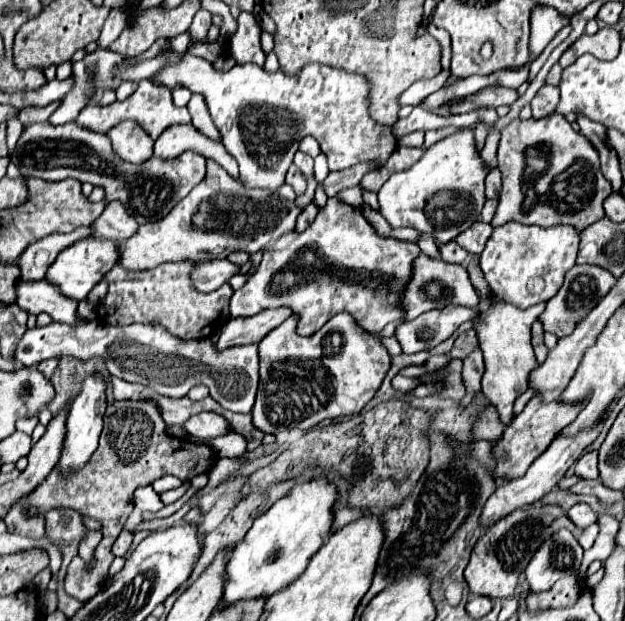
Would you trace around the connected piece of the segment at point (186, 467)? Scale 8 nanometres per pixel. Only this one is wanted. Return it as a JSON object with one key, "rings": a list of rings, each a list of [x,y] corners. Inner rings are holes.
{"rings":[[[144,399],[114,401],[112,405],[108,405],[104,413],[104,429],[100,435],[100,445],[94,451],[92,459],[86,463],[86,467],[72,475],[60,475],[56,469],[52,469],[46,481],[40,483],[30,497],[22,497],[18,503],[14,503],[10,513],[4,517],[4,523],[10,533],[40,539],[45,535],[44,514],[50,509],[56,507],[78,509],[82,515],[100,519],[104,539],[96,549],[94,567],[86,569],[85,563],[77,555],[69,564],[64,579],[64,589],[68,595],[72,595],[78,601],[88,601],[100,591],[108,575],[108,569],[114,561],[110,549],[118,533],[124,529],[128,515],[134,509],[134,491],[138,487],[152,485],[162,475],[176,475],[178,479],[188,481],[194,475],[210,473],[216,461],[218,457],[210,447],[194,445],[192,441],[168,435],[164,419],[150,401]],[[28,507],[35,507],[38,515],[34,518],[26,517],[24,509]]]}

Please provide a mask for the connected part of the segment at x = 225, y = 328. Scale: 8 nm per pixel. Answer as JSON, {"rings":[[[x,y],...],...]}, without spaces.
{"rings":[[[276,307],[270,311],[260,311],[258,315],[246,319],[230,319],[228,323],[222,325],[216,347],[226,349],[230,345],[258,343],[266,337],[266,333],[270,333],[288,317],[290,317],[290,307]]]}

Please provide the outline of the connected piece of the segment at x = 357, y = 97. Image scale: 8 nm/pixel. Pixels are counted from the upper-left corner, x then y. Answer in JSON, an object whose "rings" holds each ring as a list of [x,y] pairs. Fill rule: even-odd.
{"rings":[[[184,55],[182,61],[162,69],[156,81],[168,89],[180,83],[192,93],[204,95],[226,151],[238,161],[240,183],[244,187],[278,191],[284,185],[290,159],[306,135],[312,135],[320,143],[328,155],[330,171],[348,169],[370,159],[382,163],[396,149],[392,129],[368,115],[366,81],[342,69],[310,63],[298,75],[290,77],[282,71],[266,73],[254,63],[244,63],[222,73],[202,57]]]}

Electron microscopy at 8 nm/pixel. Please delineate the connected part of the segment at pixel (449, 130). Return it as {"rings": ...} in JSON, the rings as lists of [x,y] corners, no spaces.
{"rings":[[[453,126],[445,127],[438,130],[428,130],[426,131],[426,139],[424,139],[424,149],[432,147],[436,141],[440,141],[443,138],[460,131],[462,128],[456,128]]]}

